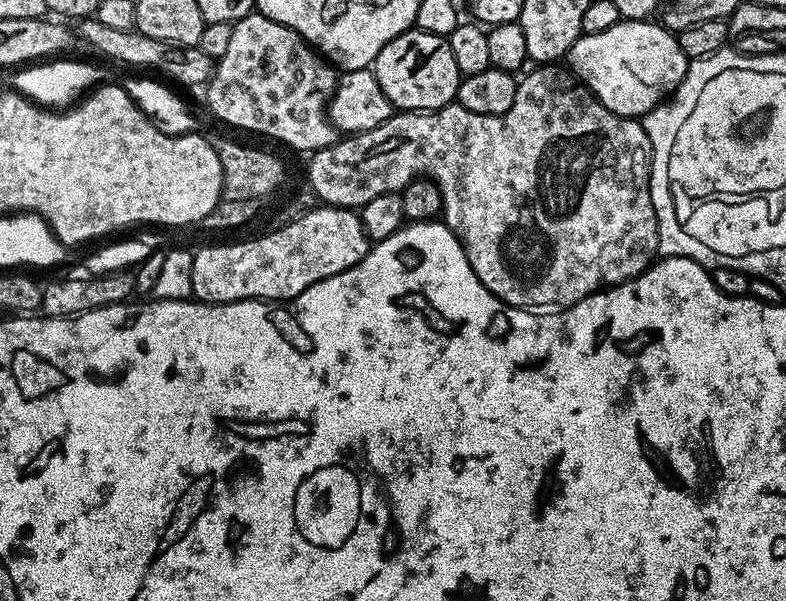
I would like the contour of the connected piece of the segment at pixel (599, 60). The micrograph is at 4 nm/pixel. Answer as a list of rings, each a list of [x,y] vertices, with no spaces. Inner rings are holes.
[[[624,18],[605,32],[582,34],[566,57],[571,71],[600,99],[602,106],[619,116],[647,116],[675,93],[688,72],[690,61],[679,39],[659,23],[648,23],[652,22]]]

